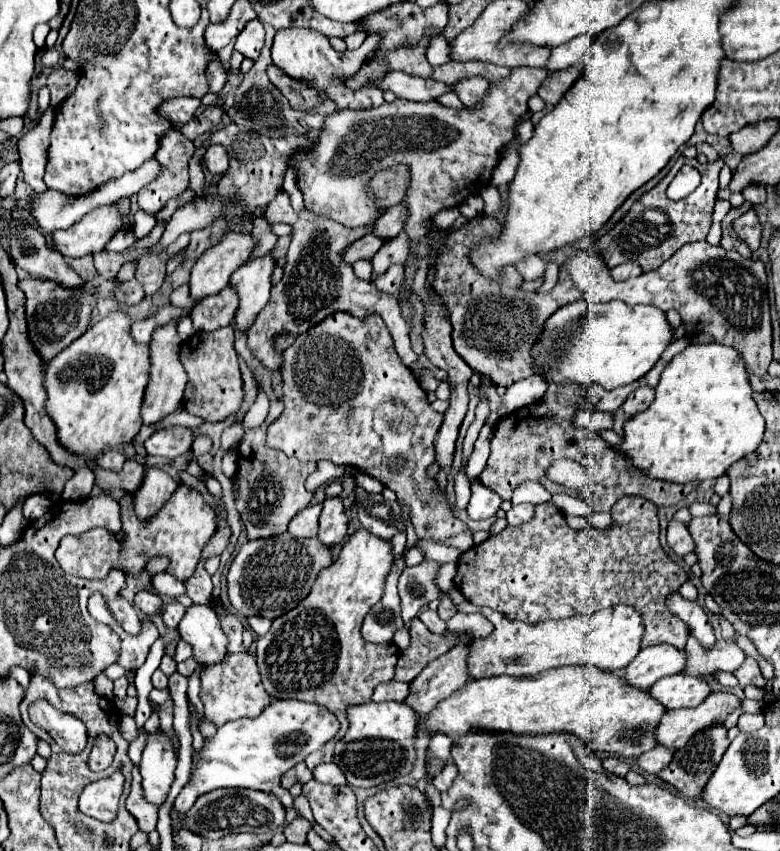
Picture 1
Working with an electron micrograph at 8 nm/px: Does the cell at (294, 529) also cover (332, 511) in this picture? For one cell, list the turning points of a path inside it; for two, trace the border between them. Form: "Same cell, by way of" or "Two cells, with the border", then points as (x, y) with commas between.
Two cells, with the border (317, 538), (319, 528), (319, 517), (321, 514), (322, 504)

